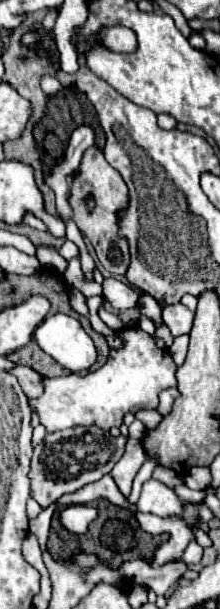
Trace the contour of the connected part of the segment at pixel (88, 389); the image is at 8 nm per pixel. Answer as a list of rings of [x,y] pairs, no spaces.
[[[128,327],[116,333],[122,339],[120,349],[112,349],[106,365],[88,375],[70,373],[66,377],[42,377],[42,395],[28,399],[32,413],[38,415],[40,423],[48,433],[72,427],[100,427],[108,431],[110,427],[120,427],[126,413],[136,413],[140,409],[156,409],[158,393],[168,387],[176,387],[176,363],[170,353],[158,349],[154,339],[142,329]]]

